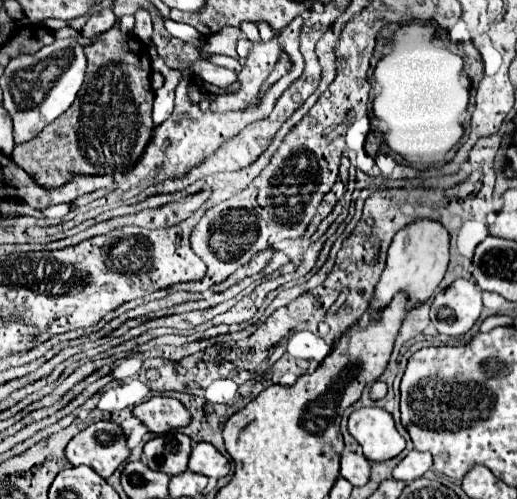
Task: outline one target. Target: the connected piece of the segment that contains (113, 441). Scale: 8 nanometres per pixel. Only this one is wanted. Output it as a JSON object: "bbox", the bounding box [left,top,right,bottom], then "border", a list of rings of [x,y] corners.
{"bbox":[65,422,129,478],"border":[[[95,422],[79,432],[65,448],[73,466],[89,466],[101,478],[109,478],[115,468],[129,458],[123,430],[113,422]]]}

